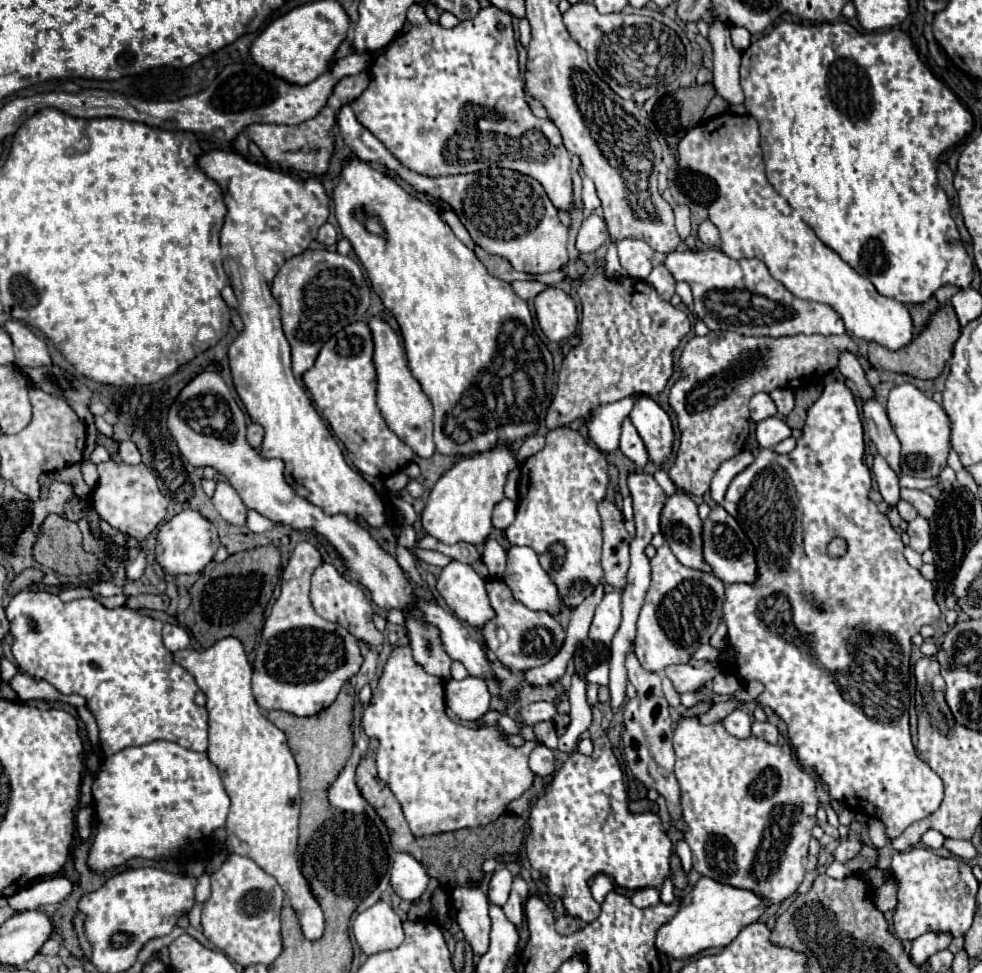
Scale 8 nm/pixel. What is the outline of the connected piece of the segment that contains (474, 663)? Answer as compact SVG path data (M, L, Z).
M422 598L418 600L418 608L424 612L424 618L440 630L444 650L452 660L460 660L466 666L468 674L474 678L494 678L494 672L490 668L490 662L486 660L482 646L470 636L468 628L456 616Z

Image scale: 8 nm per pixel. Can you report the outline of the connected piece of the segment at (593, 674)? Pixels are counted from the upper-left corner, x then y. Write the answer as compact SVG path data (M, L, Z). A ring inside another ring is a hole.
M600 664L600 666L592 668L592 670L588 670L586 682L588 682L588 684L590 684L590 682L602 682L602 684L606 686L606 684L608 684L608 664Z

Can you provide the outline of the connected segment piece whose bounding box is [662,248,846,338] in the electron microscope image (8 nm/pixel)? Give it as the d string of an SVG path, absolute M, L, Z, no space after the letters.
M718 248L676 250L664 262L676 282L686 282L696 298L696 316L718 332L736 332L740 336L796 336L796 334L846 334L840 316L826 304L796 298L778 280L774 280L764 262L752 258L732 260Z

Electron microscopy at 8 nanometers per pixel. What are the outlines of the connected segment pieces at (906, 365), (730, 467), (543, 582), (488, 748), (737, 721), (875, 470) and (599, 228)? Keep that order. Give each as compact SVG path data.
M948 304L948 306L942 306L932 316L932 322L928 324L928 328L920 336L914 336L914 340L898 352L890 352L888 348L870 342L868 344L868 360L878 370L908 374L908 376L918 378L918 380L932 380L932 378L938 378L942 374L946 360L952 358L952 350L954 350L958 336L960 336L960 322L956 322L956 314L954 314L952 306Z
M744 450L744 452L740 452L738 456L726 460L726 462L718 468L718 472L716 472L714 480L712 480L712 490L710 490L712 498L714 498L718 504L722 504L724 494L726 494L730 482L732 482L732 480L734 480L734 478L736 478L736 476L746 468L746 466L750 466L752 462L754 462L752 452Z
M510 546L506 552L506 572L502 578L512 590L514 598L532 610L546 610L550 614L562 612L558 590L538 562L532 548Z
M408 646L394 648L390 654L378 688L372 694L370 706L364 710L362 726L368 736L376 736L380 746L376 754L378 778L386 782L402 806L404 818L414 836L454 832L460 828L484 826L498 820L506 806L522 796L534 782L534 774L528 768L528 756L536 748L536 742L526 742L522 748L514 748L504 740L504 734L494 726L498 712L484 714L484 728L472 730L460 724L454 724L446 716L444 702L444 682L436 676L426 674L414 660Z
M734 710L732 714L728 714L724 720L722 720L724 728L728 734L732 734L734 738L748 738L750 736L750 716L744 712L744 710Z
M880 454L874 456L874 466L872 466L872 474L878 482L878 490L884 498L884 502L888 506L896 506L896 502L900 500L900 486L898 486L898 474L888 466L888 462L884 462L884 458Z
M592 214L588 218L584 218L582 226L580 226L580 232L578 232L578 238L576 238L576 248L578 252L594 252L598 250L602 244L608 242L608 228L606 228L606 222L604 218Z

